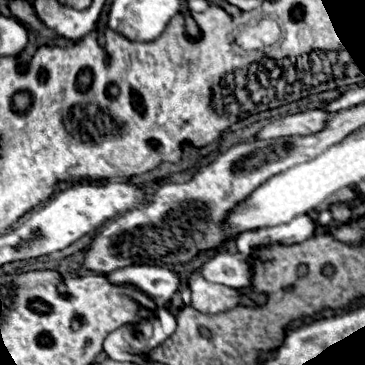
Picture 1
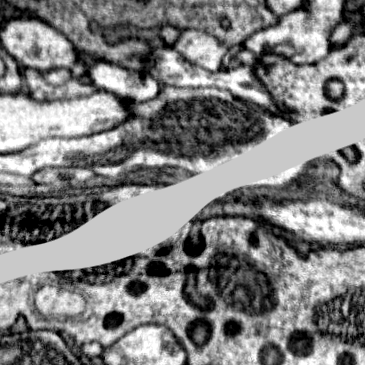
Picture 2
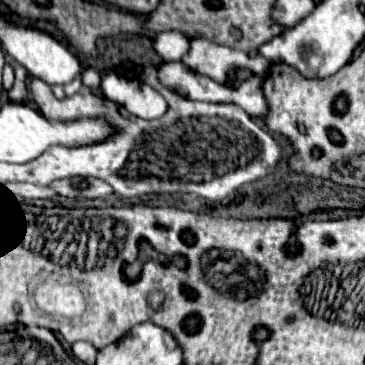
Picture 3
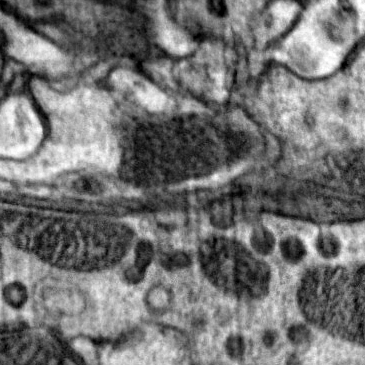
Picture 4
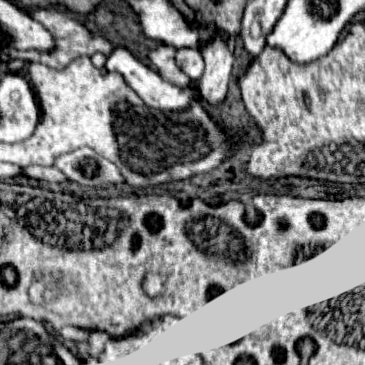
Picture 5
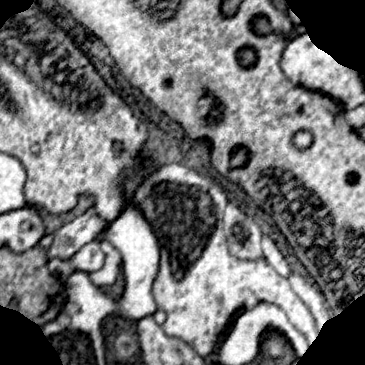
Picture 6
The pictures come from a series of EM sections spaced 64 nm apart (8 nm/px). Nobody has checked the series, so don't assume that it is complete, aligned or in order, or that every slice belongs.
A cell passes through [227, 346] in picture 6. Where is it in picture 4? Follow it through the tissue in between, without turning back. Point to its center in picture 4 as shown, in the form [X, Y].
[16, 132]

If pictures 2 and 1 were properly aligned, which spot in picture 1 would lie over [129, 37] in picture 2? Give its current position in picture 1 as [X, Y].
[288, 281]

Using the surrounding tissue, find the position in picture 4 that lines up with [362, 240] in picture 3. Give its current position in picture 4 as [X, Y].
[360, 245]

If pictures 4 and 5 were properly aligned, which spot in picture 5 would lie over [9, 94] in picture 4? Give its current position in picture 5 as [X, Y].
[3, 79]

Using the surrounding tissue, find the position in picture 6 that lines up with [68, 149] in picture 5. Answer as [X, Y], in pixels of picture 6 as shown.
[247, 269]

